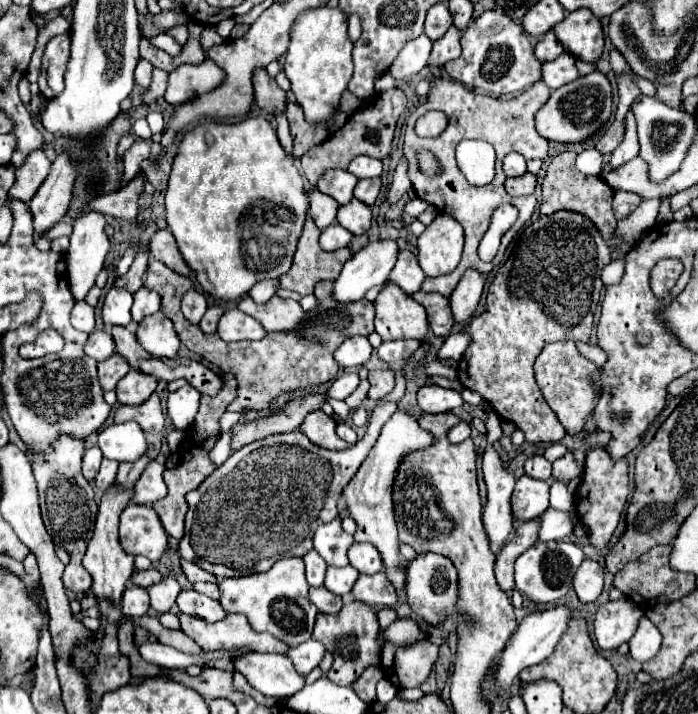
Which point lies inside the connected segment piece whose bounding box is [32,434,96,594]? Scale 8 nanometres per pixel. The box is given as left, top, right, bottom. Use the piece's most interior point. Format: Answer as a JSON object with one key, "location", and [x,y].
{"location":[67,502]}

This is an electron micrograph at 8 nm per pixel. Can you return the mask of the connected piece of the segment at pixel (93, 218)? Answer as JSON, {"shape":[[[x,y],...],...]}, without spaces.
{"shape":[[[88,212],[84,218],[78,218],[74,224],[74,232],[70,236],[70,248],[64,256],[64,262],[66,262],[68,284],[76,300],[82,300],[88,294],[88,290],[94,286],[94,280],[102,270],[104,260],[110,252],[110,240],[104,232],[104,226],[106,226],[106,220],[100,212]]]}

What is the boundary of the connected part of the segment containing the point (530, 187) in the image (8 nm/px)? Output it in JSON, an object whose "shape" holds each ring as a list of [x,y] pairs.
{"shape":[[[528,172],[524,176],[506,180],[506,192],[510,196],[528,196],[528,194],[534,194],[534,188],[536,188],[536,176]]]}

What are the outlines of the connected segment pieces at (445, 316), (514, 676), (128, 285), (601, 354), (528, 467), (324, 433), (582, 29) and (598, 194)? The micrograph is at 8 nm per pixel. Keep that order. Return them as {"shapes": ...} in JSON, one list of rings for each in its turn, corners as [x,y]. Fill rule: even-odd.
{"shapes":[[[[422,290],[416,292],[412,298],[426,308],[430,330],[436,336],[448,336],[450,330],[452,330],[452,326],[454,326],[454,318],[452,318],[452,310],[450,310],[448,298],[442,296],[442,294],[438,294],[438,292],[426,294]]],[[[554,606],[554,608],[544,610],[544,612],[534,612],[520,622],[518,630],[514,632],[514,636],[510,638],[508,646],[504,648],[500,660],[496,662],[498,666],[496,666],[494,676],[496,676],[496,686],[498,686],[500,696],[504,696],[508,692],[510,684],[514,680],[518,680],[520,670],[532,666],[532,664],[540,664],[552,654],[556,640],[560,640],[560,634],[564,632],[564,624],[568,624],[568,618],[572,618],[568,606]]],[[[140,252],[140,256],[134,258],[128,274],[120,280],[114,282],[114,288],[124,288],[128,292],[136,292],[144,286],[144,274],[146,274],[146,264],[148,264],[148,256],[144,252]]],[[[577,342],[579,352],[584,356],[589,356],[597,366],[602,367],[607,361],[606,353],[596,345],[588,345],[586,343]]],[[[540,454],[528,458],[526,464],[524,464],[524,470],[526,470],[528,476],[538,478],[538,480],[548,480],[552,476],[552,464]]],[[[312,410],[300,424],[300,430],[318,446],[328,450],[342,450],[348,448],[346,442],[342,442],[336,436],[336,422],[334,418],[326,416],[322,410]]],[[[576,10],[576,14],[568,14],[564,18],[564,22],[560,22],[560,26],[554,26],[554,34],[562,42],[564,50],[568,54],[572,54],[574,58],[596,64],[596,60],[602,56],[602,50],[604,50],[602,24],[598,18],[592,18],[592,14],[588,14],[588,10]]],[[[566,150],[560,152],[556,158],[552,158],[552,162],[548,164],[546,176],[542,180],[540,214],[546,216],[558,210],[578,212],[588,220],[592,220],[598,232],[602,234],[602,238],[608,242],[614,236],[614,228],[616,228],[616,218],[612,214],[612,188],[600,176],[584,176],[582,172],[578,172],[574,160],[576,160],[576,152]]]]}

